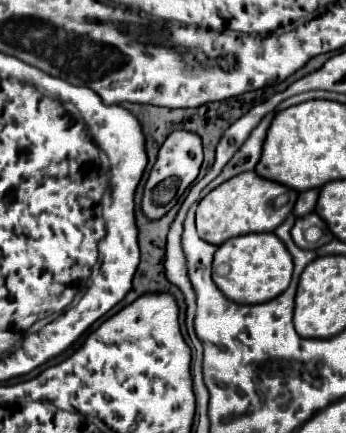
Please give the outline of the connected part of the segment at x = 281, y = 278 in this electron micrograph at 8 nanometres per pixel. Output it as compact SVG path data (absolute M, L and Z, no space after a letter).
M244 234L218 246L212 278L220 292L238 304L262 304L282 294L292 278L292 258L276 234Z

